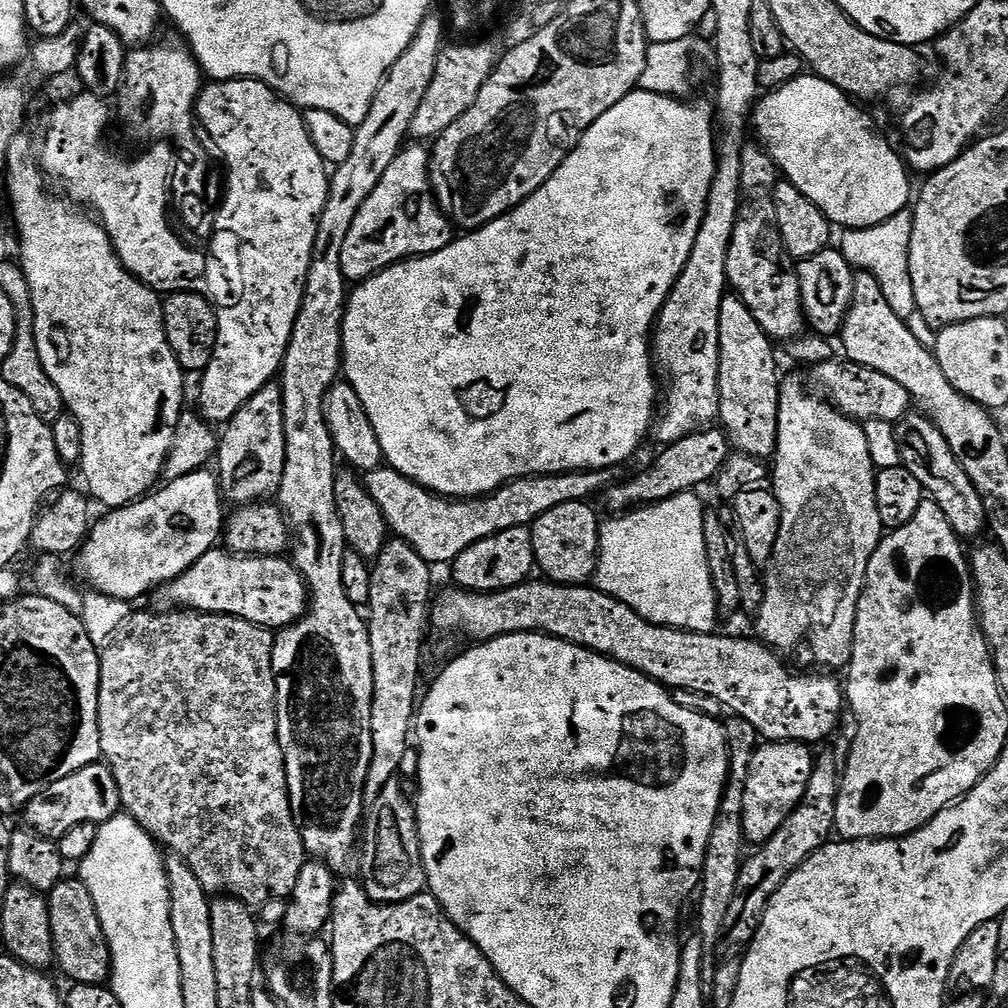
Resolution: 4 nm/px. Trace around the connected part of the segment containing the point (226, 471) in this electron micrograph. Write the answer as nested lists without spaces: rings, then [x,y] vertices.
[[[279,383],[267,384],[254,398],[223,425],[218,436],[214,472],[218,477],[220,495],[229,505],[243,506],[267,501],[280,491],[286,466],[286,426],[282,390]]]

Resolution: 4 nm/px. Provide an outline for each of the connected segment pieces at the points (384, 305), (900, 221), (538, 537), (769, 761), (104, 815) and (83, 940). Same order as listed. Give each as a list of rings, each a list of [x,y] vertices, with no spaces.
[[[643,90],[632,92],[618,106],[610,106],[594,126],[584,132],[576,147],[569,152],[568,157],[554,170],[552,177],[530,198],[526,198],[516,208],[512,208],[505,216],[489,222],[485,228],[478,228],[453,239],[442,250],[429,256],[413,256],[411,260],[402,260],[390,268],[384,269],[369,280],[357,283],[351,289],[347,305],[344,310],[344,362],[342,365],[343,379],[354,386],[354,394],[362,398],[362,406],[370,418],[370,426],[374,426],[374,434],[378,434],[378,442],[382,446],[382,454],[387,467],[398,470],[406,478],[418,482],[423,488],[429,488],[440,496],[449,498],[471,498],[473,496],[486,496],[498,490],[509,480],[516,480],[520,476],[545,476],[559,472],[595,472],[597,468],[614,468],[624,466],[624,463],[640,448],[644,439],[649,439],[650,429],[658,416],[658,376],[654,371],[652,359],[652,345],[650,343],[657,316],[660,315],[666,298],[672,293],[674,282],[678,282],[678,274],[682,274],[682,266],[686,266],[686,258],[690,258],[690,249],[694,247],[694,238],[698,238],[700,223],[706,210],[706,202],[710,198],[710,186],[714,182],[716,173],[716,136],[714,135],[714,108],[708,104],[684,104],[683,99],[673,96],[663,96]]]
[[[904,209],[884,223],[870,228],[850,228],[841,231],[838,236],[838,250],[844,255],[846,262],[852,265],[853,269],[872,272],[886,295],[886,302],[893,307],[894,314],[907,320],[917,313],[909,272],[909,244],[912,233],[913,216],[909,209]]]
[[[579,500],[566,502],[562,506],[554,506],[554,510],[546,510],[542,518],[538,518],[530,526],[532,545],[536,555],[536,568],[544,571],[543,575],[554,584],[587,585],[596,575],[596,558],[600,555],[600,525],[601,517],[596,517],[591,503]]]
[[[773,740],[757,747],[754,762],[750,762],[750,774],[746,778],[746,802],[742,810],[744,839],[749,845],[766,843],[790,818],[790,814],[806,794],[806,782],[810,782],[814,752],[807,744],[793,740]]]
[[[97,762],[62,778],[62,782],[54,782],[42,794],[35,796],[22,809],[23,823],[33,832],[49,838],[59,838],[70,830],[70,826],[78,826],[82,822],[92,822],[99,826],[110,818],[121,815],[120,791],[116,785],[116,776],[107,763]]]
[[[65,878],[58,882],[58,886],[54,886],[52,892],[47,893],[48,909],[50,910],[50,934],[54,942],[54,961],[55,967],[61,968],[66,975],[72,979],[73,985],[77,984],[98,984],[103,985],[112,974],[112,955],[110,954],[110,946],[104,937],[102,930],[102,922],[96,913],[94,906],[94,898],[90,898],[90,890],[86,890],[86,886],[78,878]]]

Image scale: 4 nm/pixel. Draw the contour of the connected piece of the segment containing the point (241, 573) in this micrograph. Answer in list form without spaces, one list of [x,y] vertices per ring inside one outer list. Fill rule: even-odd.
[[[227,550],[207,552],[181,576],[163,585],[155,596],[160,603],[157,605],[168,610],[213,612],[219,616],[242,618],[273,630],[301,620],[308,611],[310,599],[308,583],[291,559],[283,555],[241,556]]]

